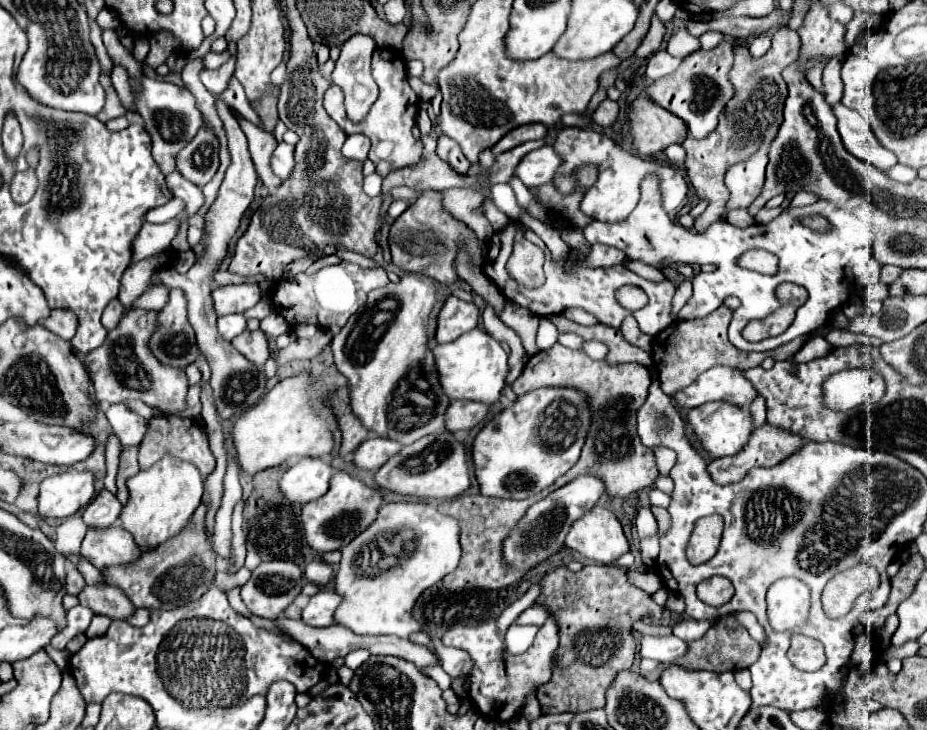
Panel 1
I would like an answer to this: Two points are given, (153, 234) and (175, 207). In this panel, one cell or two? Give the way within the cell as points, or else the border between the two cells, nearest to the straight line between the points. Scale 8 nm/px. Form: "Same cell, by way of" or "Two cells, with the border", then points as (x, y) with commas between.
Two cells, with the border (143, 223), (167, 223), (168, 221), (170, 221), (170, 219), (175, 219), (176, 217), (179, 217), (181, 214), (184, 213)

